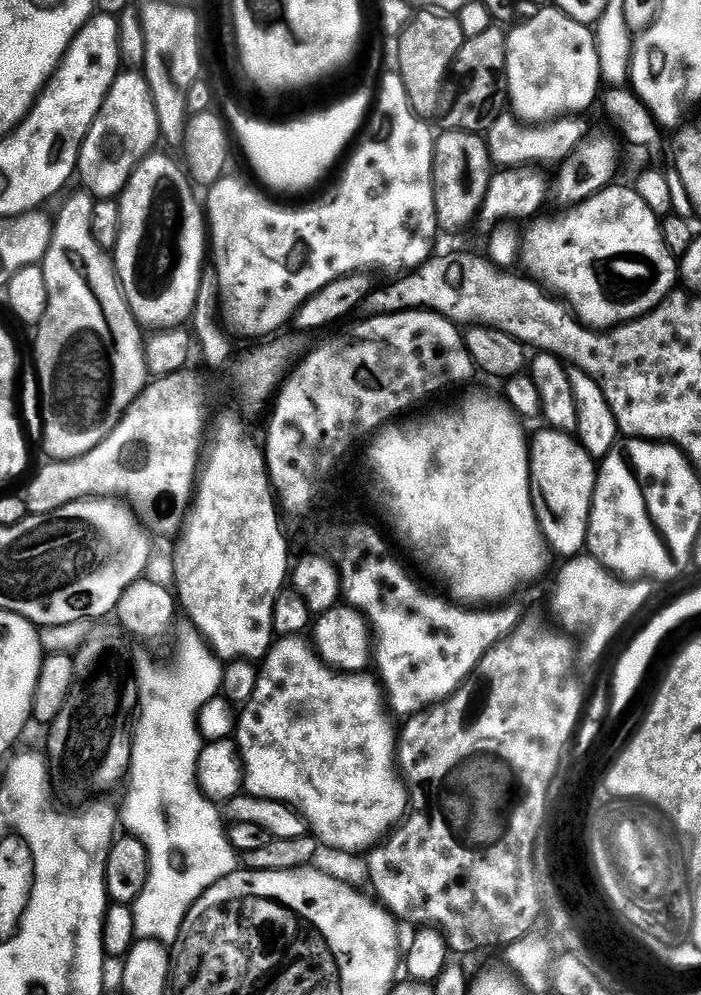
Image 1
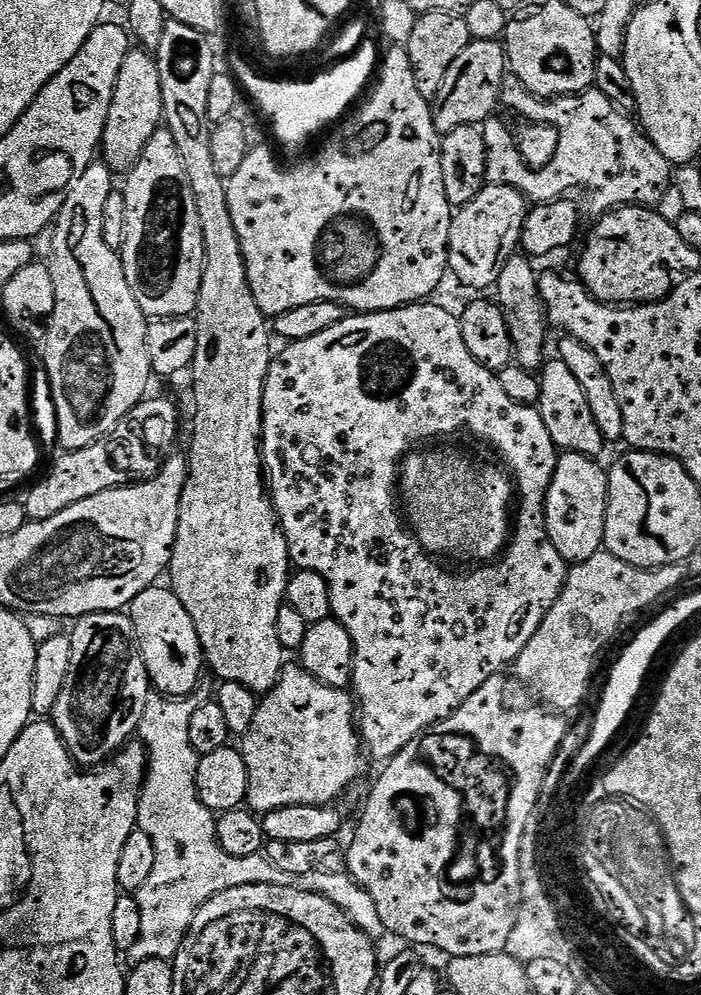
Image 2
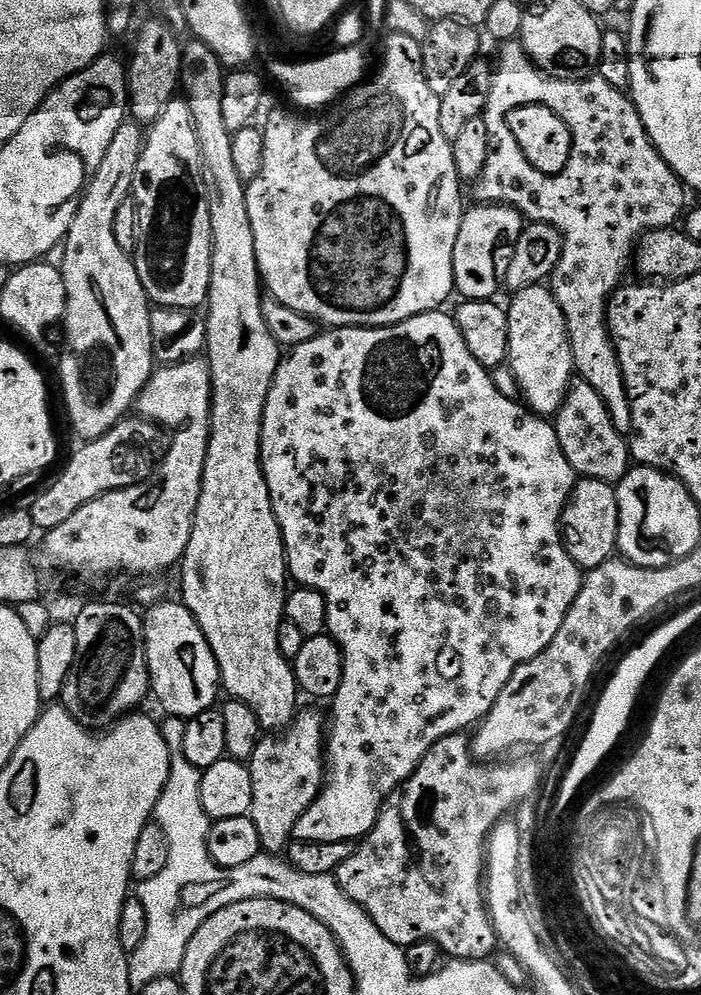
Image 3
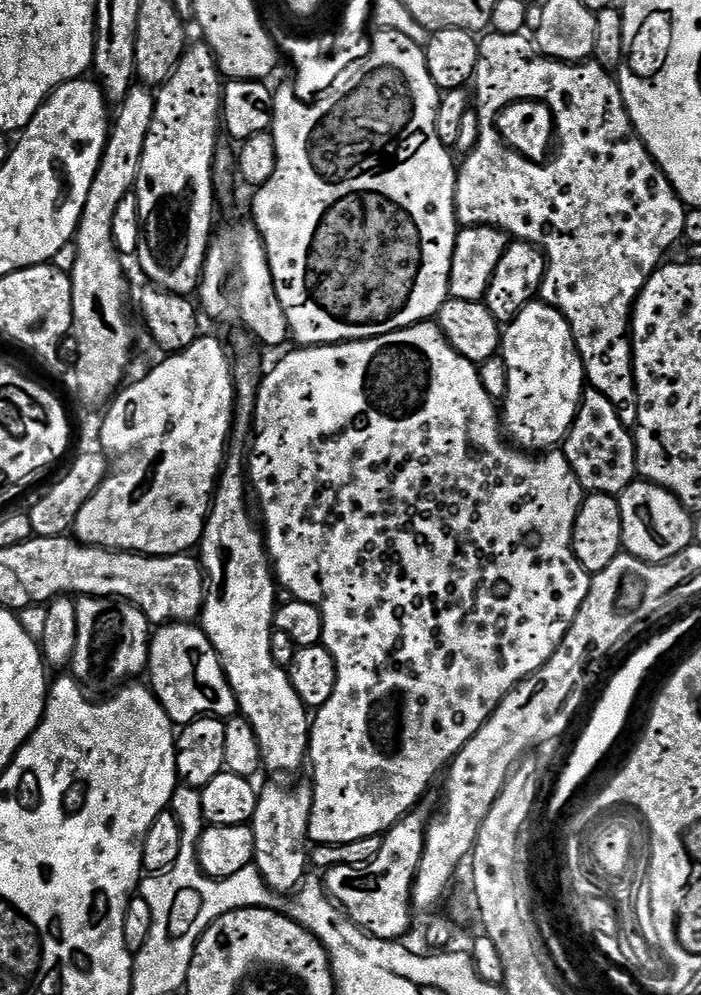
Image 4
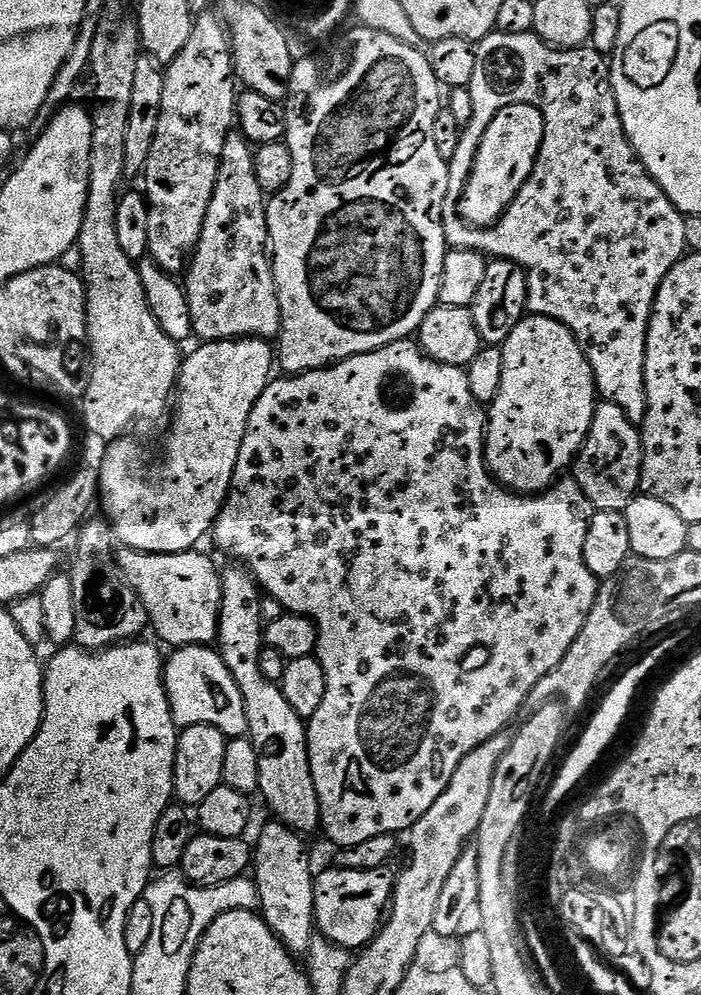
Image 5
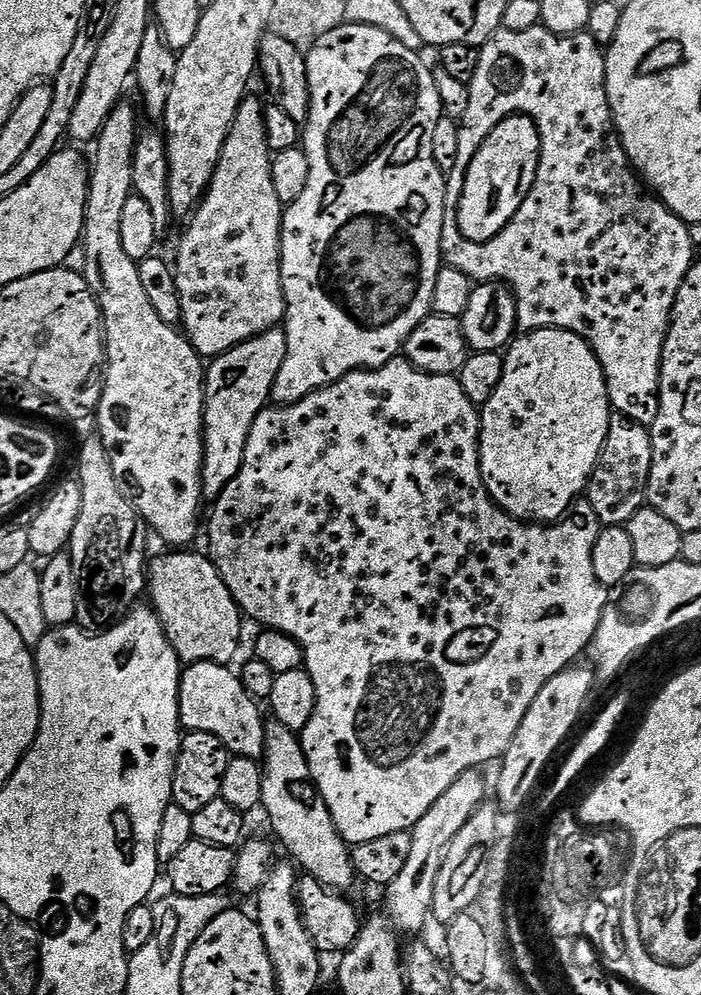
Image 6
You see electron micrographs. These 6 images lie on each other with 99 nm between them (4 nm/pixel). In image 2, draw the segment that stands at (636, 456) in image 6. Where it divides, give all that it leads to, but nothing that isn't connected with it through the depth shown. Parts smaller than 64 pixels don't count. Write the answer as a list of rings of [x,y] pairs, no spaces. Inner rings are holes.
[[[559,358],[553,360],[547,363],[540,376],[538,405],[542,422],[546,422],[546,430],[550,430],[550,438],[561,453],[577,452],[593,458],[603,457],[606,441],[594,418],[594,410],[590,408],[590,398],[586,396],[586,390],[582,390],[582,382],[574,378],[573,371],[570,370],[570,366],[566,366],[564,360]]]

